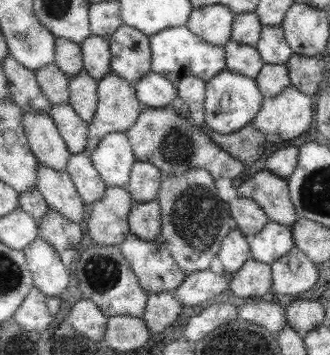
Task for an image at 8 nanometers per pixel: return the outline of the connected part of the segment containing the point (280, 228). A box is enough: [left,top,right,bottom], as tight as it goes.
[246,219,294,265]

